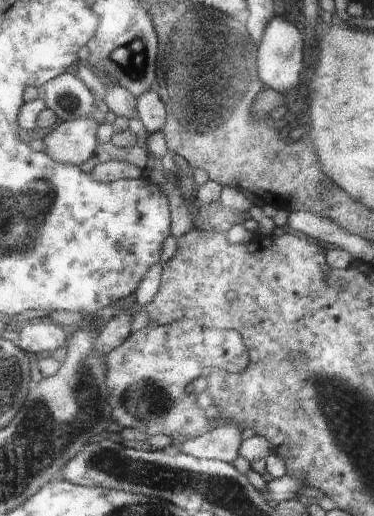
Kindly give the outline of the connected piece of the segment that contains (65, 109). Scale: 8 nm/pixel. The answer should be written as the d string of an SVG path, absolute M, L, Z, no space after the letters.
M70 73L58 75L56 79L49 81L42 93L46 97L48 108L58 115L60 122L86 117L96 119L99 124L103 122L98 119L98 115L88 115L94 109L94 97L84 82Z

